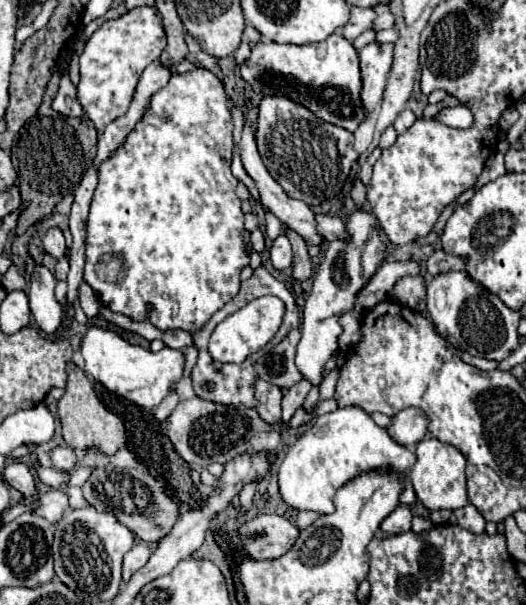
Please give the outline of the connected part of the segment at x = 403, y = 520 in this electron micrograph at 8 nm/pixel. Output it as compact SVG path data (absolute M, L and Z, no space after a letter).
M399 504L383 522L381 522L381 530L385 534L401 534L411 530L411 510L405 504Z

